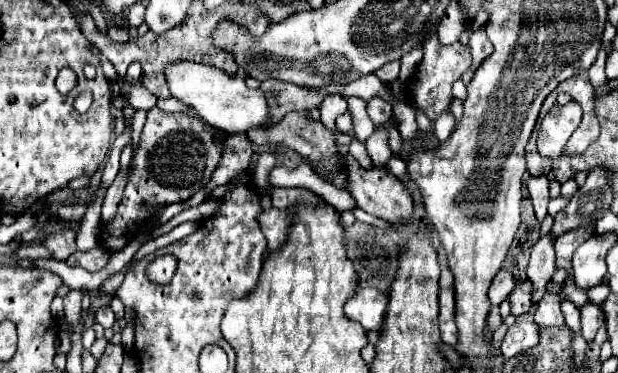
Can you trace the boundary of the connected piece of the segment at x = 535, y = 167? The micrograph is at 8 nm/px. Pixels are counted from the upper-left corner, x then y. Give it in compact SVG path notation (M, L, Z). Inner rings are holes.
M531 135L526 146L526 167L531 175L547 175L553 169L553 161L544 159L537 153L536 135Z

